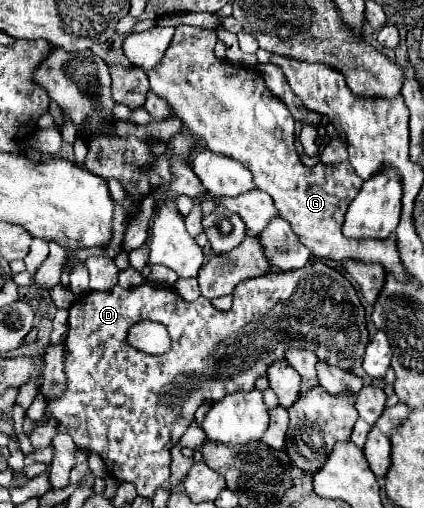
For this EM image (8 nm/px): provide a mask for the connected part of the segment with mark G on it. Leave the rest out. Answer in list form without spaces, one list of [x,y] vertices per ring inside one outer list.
[[[176,26],[174,38],[162,56],[162,62],[158,66],[150,68],[146,74],[150,78],[150,90],[164,98],[172,112],[184,122],[184,126],[204,142],[206,148],[210,148],[216,154],[230,156],[244,164],[254,178],[254,186],[268,192],[278,216],[290,222],[292,230],[306,242],[308,250],[314,256],[320,258],[330,258],[330,260],[344,260],[344,258],[354,258],[362,260],[366,264],[380,264],[386,266],[386,270],[394,272],[398,280],[408,278],[408,274],[400,268],[400,258],[396,250],[396,238],[390,236],[386,240],[352,240],[342,234],[342,222],[344,214],[350,206],[350,202],[356,198],[356,192],[364,184],[352,170],[348,162],[336,162],[336,164],[316,164],[312,168],[306,168],[292,142],[294,142],[294,118],[290,110],[272,96],[272,92],[266,88],[264,78],[258,70],[244,68],[244,66],[234,66],[228,60],[218,60],[214,56],[214,44],[216,44],[216,34],[206,28],[188,28],[188,26]]]

